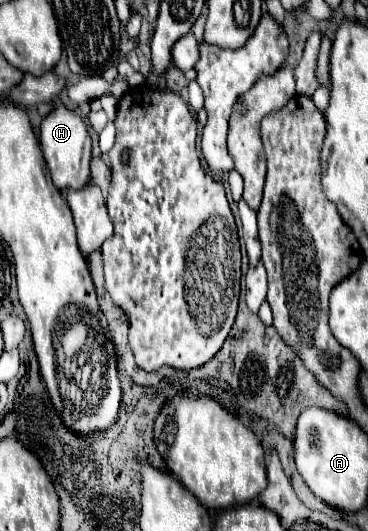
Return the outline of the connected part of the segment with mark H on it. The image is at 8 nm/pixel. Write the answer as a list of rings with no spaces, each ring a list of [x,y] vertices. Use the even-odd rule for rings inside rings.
[[[57,104],[49,116],[43,118],[39,128],[39,142],[51,170],[53,184],[59,190],[67,188],[83,188],[89,182],[89,160],[91,160],[91,136],[87,132],[85,122],[69,110],[65,104]]]

